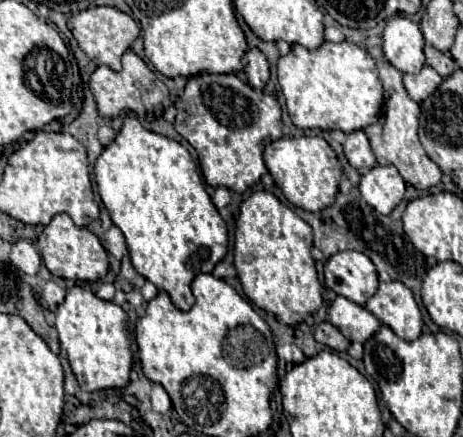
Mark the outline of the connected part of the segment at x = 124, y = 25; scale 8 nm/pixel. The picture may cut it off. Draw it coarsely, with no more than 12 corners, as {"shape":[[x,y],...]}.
{"shape":[[109,6],[77,12],[67,26],[91,60],[121,70],[141,32]]}

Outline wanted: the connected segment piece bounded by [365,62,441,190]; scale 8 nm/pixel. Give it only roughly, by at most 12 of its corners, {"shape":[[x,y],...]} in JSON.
{"shape":[[389,62],[381,124],[365,128],[381,166],[395,166],[417,190],[441,170],[417,138],[419,104]]}

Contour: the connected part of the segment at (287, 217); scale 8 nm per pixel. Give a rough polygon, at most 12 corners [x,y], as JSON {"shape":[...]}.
{"shape":[[273,194],[243,200],[243,292],[287,326],[323,305],[311,226]]}

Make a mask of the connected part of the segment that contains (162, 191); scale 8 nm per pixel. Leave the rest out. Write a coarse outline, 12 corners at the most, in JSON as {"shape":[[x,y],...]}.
{"shape":[[127,116],[93,172],[179,310],[227,252],[187,148]]}

